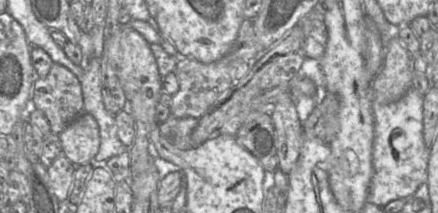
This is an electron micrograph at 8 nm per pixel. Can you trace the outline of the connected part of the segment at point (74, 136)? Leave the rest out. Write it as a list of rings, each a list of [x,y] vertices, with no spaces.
[[[85,112],[77,116],[60,134],[62,153],[75,166],[94,161],[100,146],[95,118]]]

